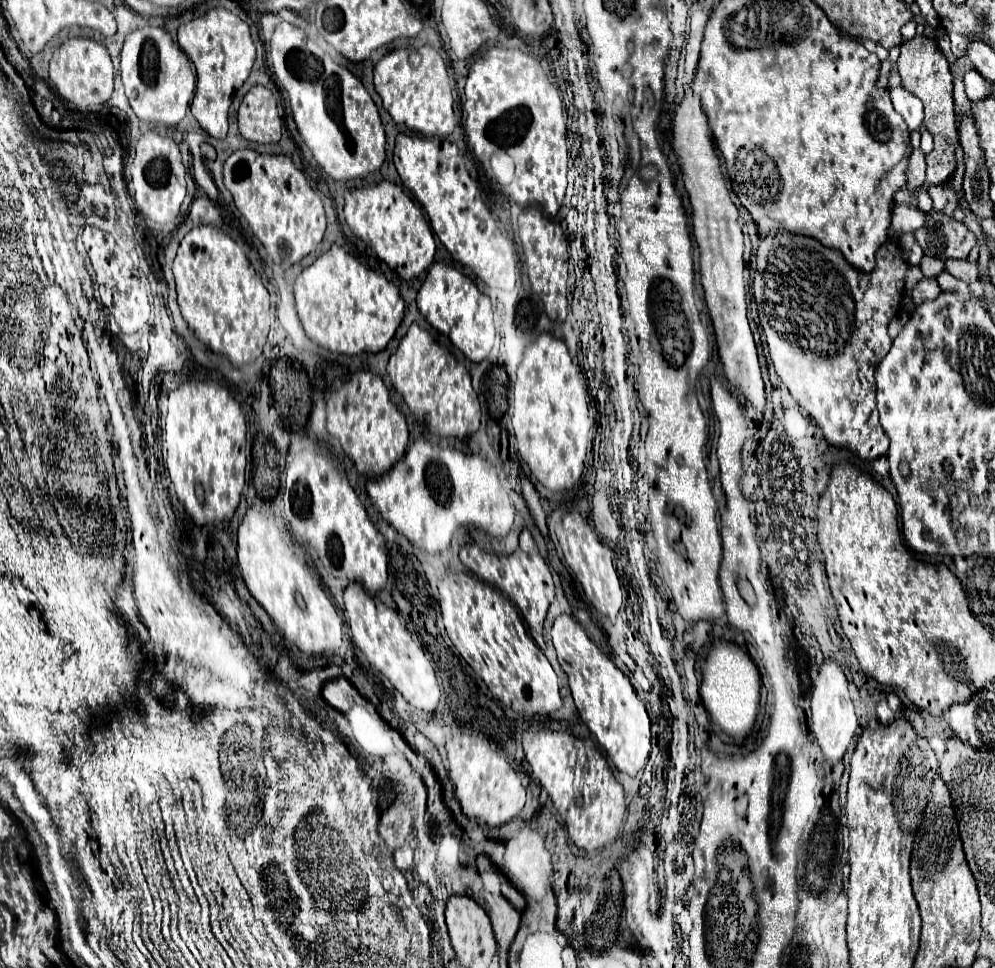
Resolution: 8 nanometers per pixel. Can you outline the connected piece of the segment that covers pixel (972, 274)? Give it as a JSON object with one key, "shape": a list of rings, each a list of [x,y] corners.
{"shape":[[[948,259],[946,261],[946,271],[952,273],[956,279],[966,281],[966,283],[972,283],[972,281],[978,279],[978,267],[976,267],[976,263],[970,263],[970,261]]]}

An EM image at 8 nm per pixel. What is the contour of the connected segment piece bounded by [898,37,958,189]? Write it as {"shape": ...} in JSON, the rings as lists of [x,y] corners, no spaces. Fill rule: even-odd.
{"shape":[[[916,37],[912,41],[906,41],[900,45],[900,57],[898,57],[898,71],[902,77],[902,85],[914,93],[924,103],[924,121],[922,125],[932,133],[934,137],[934,149],[926,155],[926,183],[922,189],[928,189],[932,183],[944,183],[950,179],[956,171],[956,143],[958,143],[958,129],[956,129],[956,111],[954,111],[954,99],[952,99],[952,73],[948,67],[946,57],[938,49],[938,45],[926,37]]]}

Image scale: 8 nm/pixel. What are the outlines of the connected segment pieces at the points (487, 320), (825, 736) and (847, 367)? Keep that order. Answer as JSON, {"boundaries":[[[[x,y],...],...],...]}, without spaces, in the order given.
{"boundaries":[[[[434,263],[428,269],[428,277],[418,291],[418,309],[426,317],[426,321],[436,327],[440,333],[448,335],[454,347],[458,347],[470,361],[480,363],[492,351],[496,329],[492,319],[490,299],[474,285],[470,277],[460,273],[454,267],[444,263]]],[[[824,659],[818,671],[818,679],[812,687],[812,733],[826,757],[828,763],[836,763],[844,757],[854,733],[856,733],[858,721],[854,715],[854,705],[848,693],[848,679],[834,659]]],[[[780,233],[780,235],[770,235],[766,239],[760,241],[758,245],[758,253],[756,253],[756,271],[754,271],[754,297],[756,297],[756,305],[758,305],[758,317],[760,317],[760,325],[762,331],[766,335],[768,341],[768,349],[770,349],[770,359],[774,363],[774,369],[778,373],[778,377],[782,379],[782,383],[788,387],[790,395],[794,397],[794,401],[806,409],[806,413],[814,419],[814,423],[822,429],[828,445],[838,447],[838,449],[848,449],[852,453],[856,453],[860,459],[864,461],[874,461],[882,455],[888,453],[888,441],[886,441],[886,433],[882,433],[882,427],[878,423],[878,409],[876,409],[876,367],[878,363],[886,357],[886,353],[890,351],[892,339],[888,337],[888,323],[890,319],[898,313],[900,309],[900,299],[904,297],[904,273],[906,273],[908,265],[906,261],[902,261],[902,253],[900,253],[900,245],[896,241],[886,241],[878,253],[876,253],[876,269],[872,273],[858,273],[840,253],[836,253],[834,249],[826,249],[824,245],[820,245],[818,241],[812,241],[808,237],[802,235],[792,235],[792,233]]]]}

